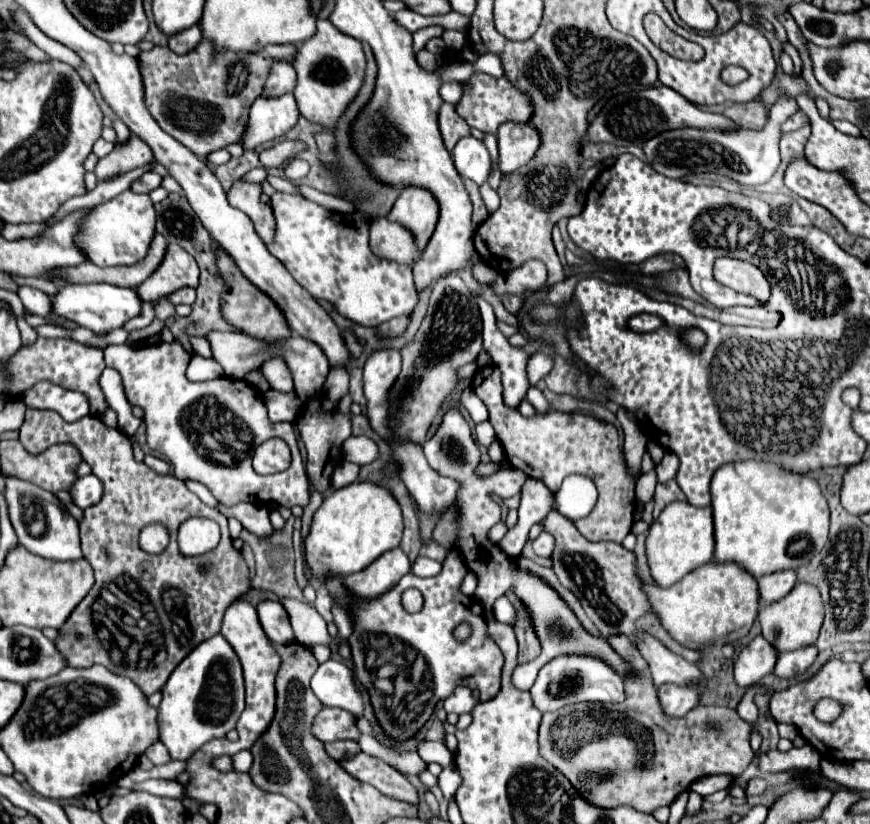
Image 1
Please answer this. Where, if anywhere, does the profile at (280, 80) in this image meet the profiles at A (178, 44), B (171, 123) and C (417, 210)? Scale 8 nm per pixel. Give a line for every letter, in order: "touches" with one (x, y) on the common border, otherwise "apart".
A: apart
B: touches (269, 71)
C: apart

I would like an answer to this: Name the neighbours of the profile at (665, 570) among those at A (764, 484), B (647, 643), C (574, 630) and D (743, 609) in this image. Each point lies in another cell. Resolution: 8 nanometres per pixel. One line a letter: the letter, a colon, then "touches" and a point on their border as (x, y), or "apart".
A: touches (713, 532)
B: apart
C: apart
D: touches (684, 576)

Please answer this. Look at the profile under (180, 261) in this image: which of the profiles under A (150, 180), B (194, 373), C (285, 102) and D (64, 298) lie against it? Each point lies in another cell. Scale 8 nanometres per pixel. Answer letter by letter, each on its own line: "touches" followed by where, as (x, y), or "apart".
A: apart
B: apart
C: apart
D: touches (138, 296)

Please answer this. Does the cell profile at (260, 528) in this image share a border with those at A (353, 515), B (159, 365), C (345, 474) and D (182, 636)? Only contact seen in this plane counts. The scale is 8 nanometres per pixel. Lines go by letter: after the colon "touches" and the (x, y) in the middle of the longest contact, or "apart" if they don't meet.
A: apart
B: touches (244, 502)
C: apart
D: touches (222, 513)

